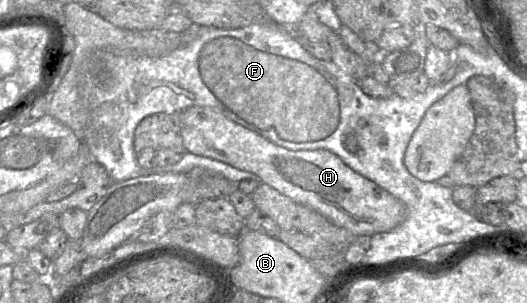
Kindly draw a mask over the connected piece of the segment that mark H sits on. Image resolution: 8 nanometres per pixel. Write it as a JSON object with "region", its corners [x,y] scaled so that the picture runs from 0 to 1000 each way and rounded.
{"region":[[[362,350],[340,370],[342,436],[353,502],[408,525],[452,558],[476,568],[554,663],[607,703],[639,746],[653,749],[672,776],[734,766],[772,716],[772,683],[757,657],[658,548],[634,505],[613,495],[548,495],[520,475],[493,442],[429,389],[419,370],[393,350]]]}

